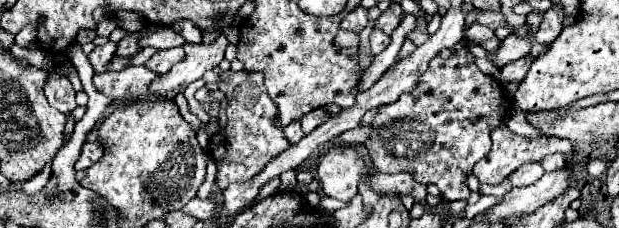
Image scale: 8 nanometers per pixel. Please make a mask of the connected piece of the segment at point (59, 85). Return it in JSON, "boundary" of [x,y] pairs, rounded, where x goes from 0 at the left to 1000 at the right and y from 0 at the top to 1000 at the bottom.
{"boundary":[[[79,329],[79,364],[73,364],[73,425],[79,434],[79,461],[89,469],[99,496],[115,496],[124,452],[121,452],[121,399],[111,364],[108,338],[99,329]]]}

